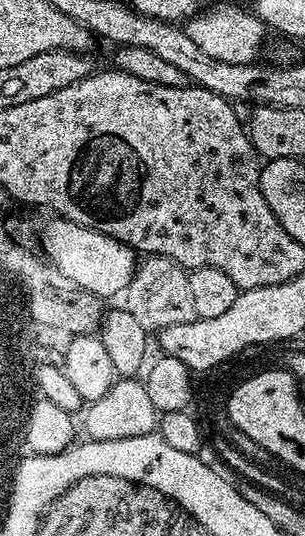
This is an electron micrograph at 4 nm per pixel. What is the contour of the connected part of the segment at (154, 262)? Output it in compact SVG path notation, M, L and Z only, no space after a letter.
M146 255L137 262L133 279L124 294L124 308L147 331L172 327L176 323L188 323L196 318L196 307L192 304L192 291L188 288L190 273L167 257Z

